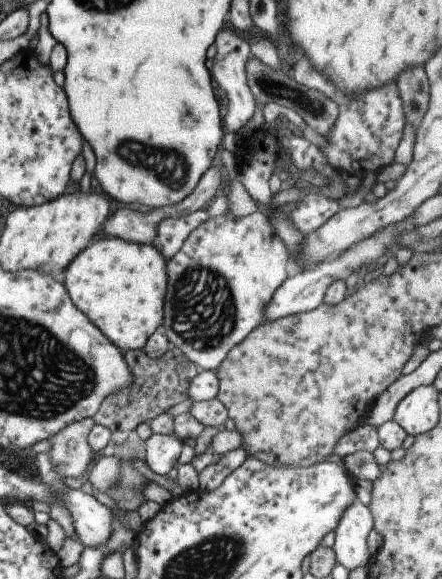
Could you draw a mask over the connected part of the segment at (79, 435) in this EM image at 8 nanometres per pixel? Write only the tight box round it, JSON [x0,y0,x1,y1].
[47,418,97,477]

